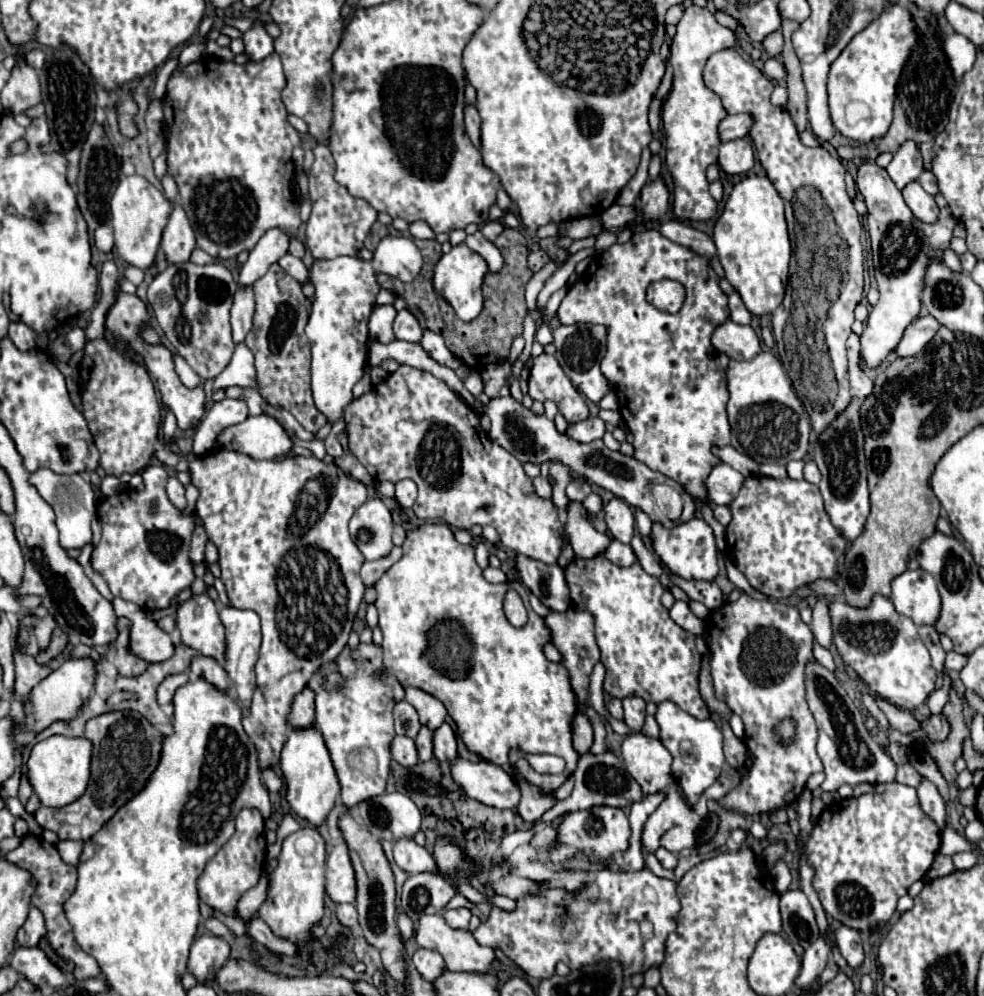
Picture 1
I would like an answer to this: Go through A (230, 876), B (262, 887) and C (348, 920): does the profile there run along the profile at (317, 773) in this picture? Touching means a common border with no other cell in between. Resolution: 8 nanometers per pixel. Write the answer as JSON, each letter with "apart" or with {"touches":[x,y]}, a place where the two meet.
{"A":"apart","B":"apart","C":"apart"}

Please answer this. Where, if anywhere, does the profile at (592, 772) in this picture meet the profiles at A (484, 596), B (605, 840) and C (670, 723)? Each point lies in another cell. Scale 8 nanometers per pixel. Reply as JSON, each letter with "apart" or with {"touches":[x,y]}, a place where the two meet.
{"A":{"touches":[576,765]},"B":{"touches":[591,808]},"C":"apart"}

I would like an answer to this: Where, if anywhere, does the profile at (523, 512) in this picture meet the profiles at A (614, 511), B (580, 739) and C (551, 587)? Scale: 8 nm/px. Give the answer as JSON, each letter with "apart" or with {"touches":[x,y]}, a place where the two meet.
{"A":"apart","B":"apart","C":{"touches":[535,559]}}

